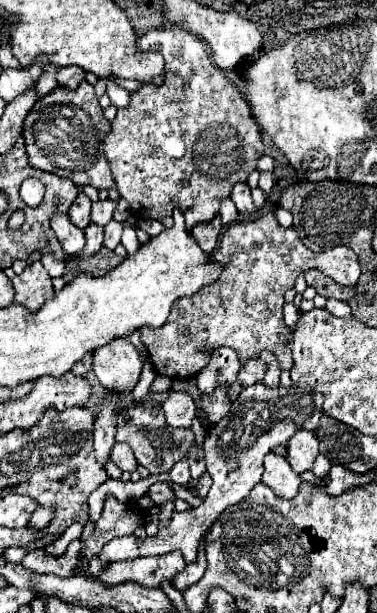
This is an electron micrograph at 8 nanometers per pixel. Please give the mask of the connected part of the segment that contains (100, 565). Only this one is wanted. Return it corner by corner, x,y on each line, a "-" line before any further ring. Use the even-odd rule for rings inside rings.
112,493
106,495
102,517
98,519
92,535
84,541
84,547
80,549
80,557
88,559
84,575
100,577
108,569
110,563
106,563
98,557
102,547
108,541
112,541
114,537
132,535
136,531
136,527
144,527
146,513
144,515
142,513
144,511
138,503
120,503

